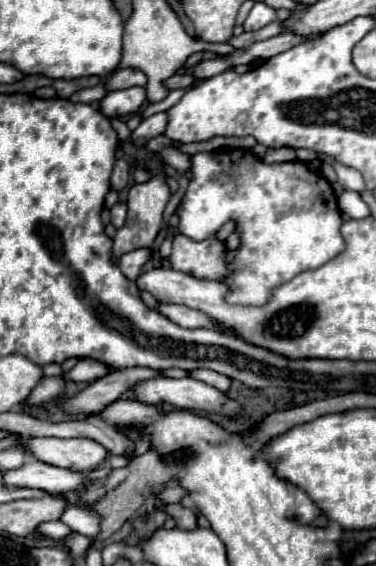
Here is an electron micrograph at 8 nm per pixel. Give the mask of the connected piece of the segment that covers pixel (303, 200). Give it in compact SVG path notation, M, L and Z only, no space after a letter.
M221 150L211 154L195 154L191 156L193 180L181 200L179 206L179 232L193 238L205 240L215 236L217 230L227 222L237 222L237 232L241 234L241 246L231 262L231 276L223 282L229 284L227 302L229 304L247 304L261 306L271 298L271 290L289 282L293 276L305 270L315 270L325 262L333 260L339 252L343 252L345 244L339 234L341 214L337 208L337 196L331 184L317 172L311 172L305 162L283 162L283 164L265 164L249 150Z

